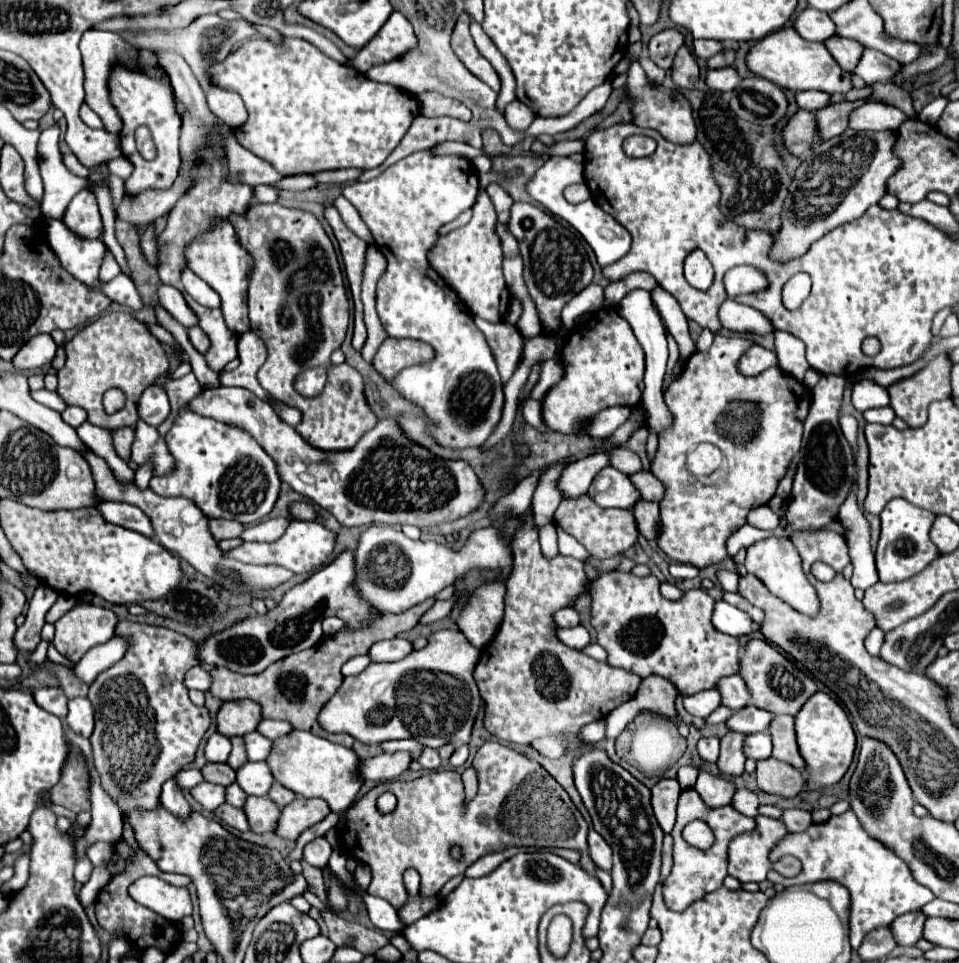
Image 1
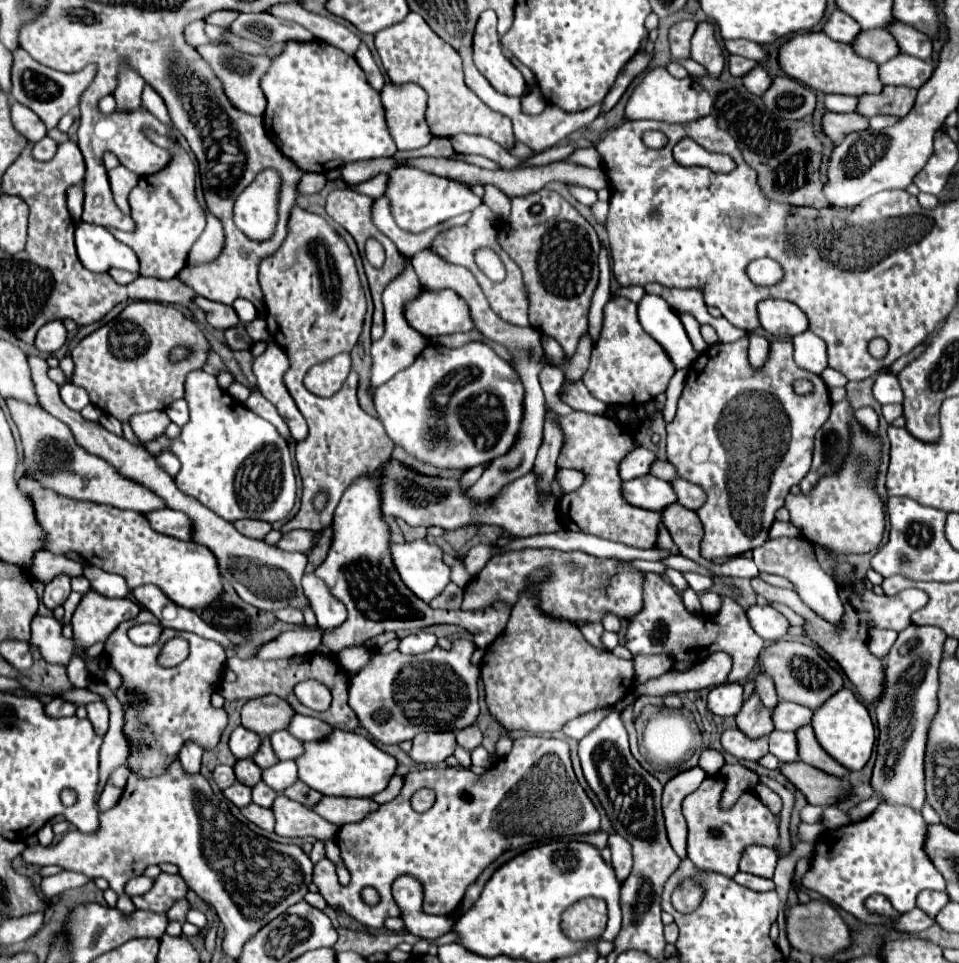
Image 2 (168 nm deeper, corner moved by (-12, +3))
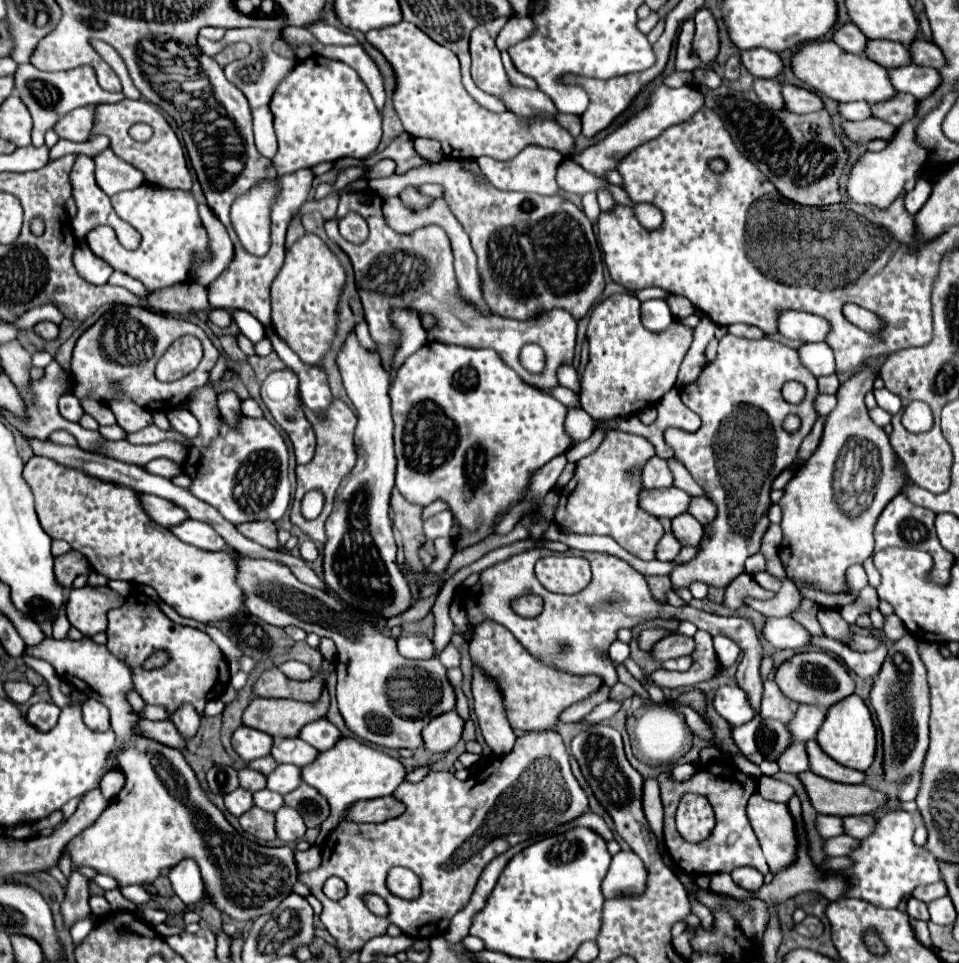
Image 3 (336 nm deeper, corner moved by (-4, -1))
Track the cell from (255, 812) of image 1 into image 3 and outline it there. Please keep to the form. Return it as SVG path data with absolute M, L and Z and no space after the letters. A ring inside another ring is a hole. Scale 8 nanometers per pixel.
M280 807L276 811L276 837L280 841L298 841L306 833L306 825L300 813L292 807Z

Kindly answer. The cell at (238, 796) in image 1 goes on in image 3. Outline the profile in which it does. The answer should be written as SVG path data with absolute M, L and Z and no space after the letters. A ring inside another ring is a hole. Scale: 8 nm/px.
M262 789L262 791L256 791L254 795L254 805L264 809L264 811L270 811L270 813L276 813L284 801L282 801L282 795L280 793L272 793L270 789Z

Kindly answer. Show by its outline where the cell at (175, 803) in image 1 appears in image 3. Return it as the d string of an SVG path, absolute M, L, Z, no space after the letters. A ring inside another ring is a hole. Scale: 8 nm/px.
M182 705L174 715L172 715L172 723L176 725L176 729L178 729L178 733L184 737L184 741L188 743L194 735L196 735L196 731L198 731L198 727L200 727L200 717L198 717L198 713L192 709L192 705Z

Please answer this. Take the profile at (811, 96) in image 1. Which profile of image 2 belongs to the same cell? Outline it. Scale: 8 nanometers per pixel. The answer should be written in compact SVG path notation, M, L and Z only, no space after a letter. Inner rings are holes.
M826 95L824 103L828 111L836 113L852 113L856 111L856 101L858 97L848 97L848 95Z

